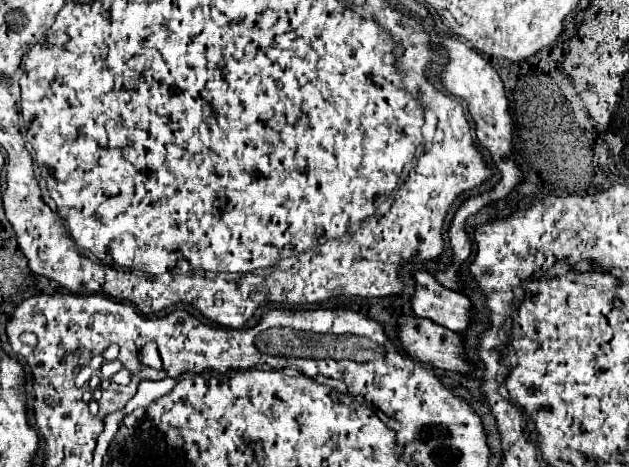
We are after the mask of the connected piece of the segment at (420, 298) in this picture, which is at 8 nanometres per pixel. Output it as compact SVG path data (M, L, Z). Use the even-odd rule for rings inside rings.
M415 272L413 282L415 282L415 290L413 290L413 296L411 296L411 308L413 308L415 316L435 320L437 324L451 328L455 332L463 332L469 326L469 322L471 322L471 302L469 302L467 296L441 286L429 272Z

